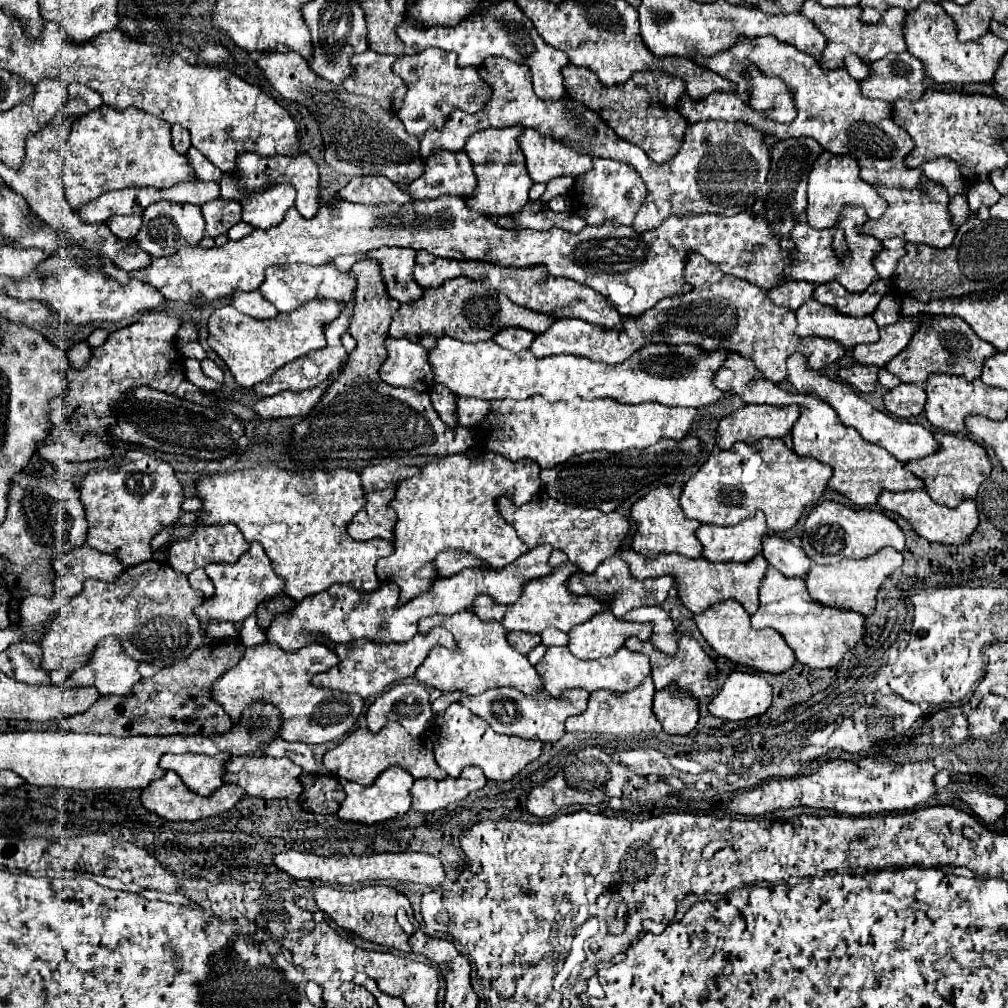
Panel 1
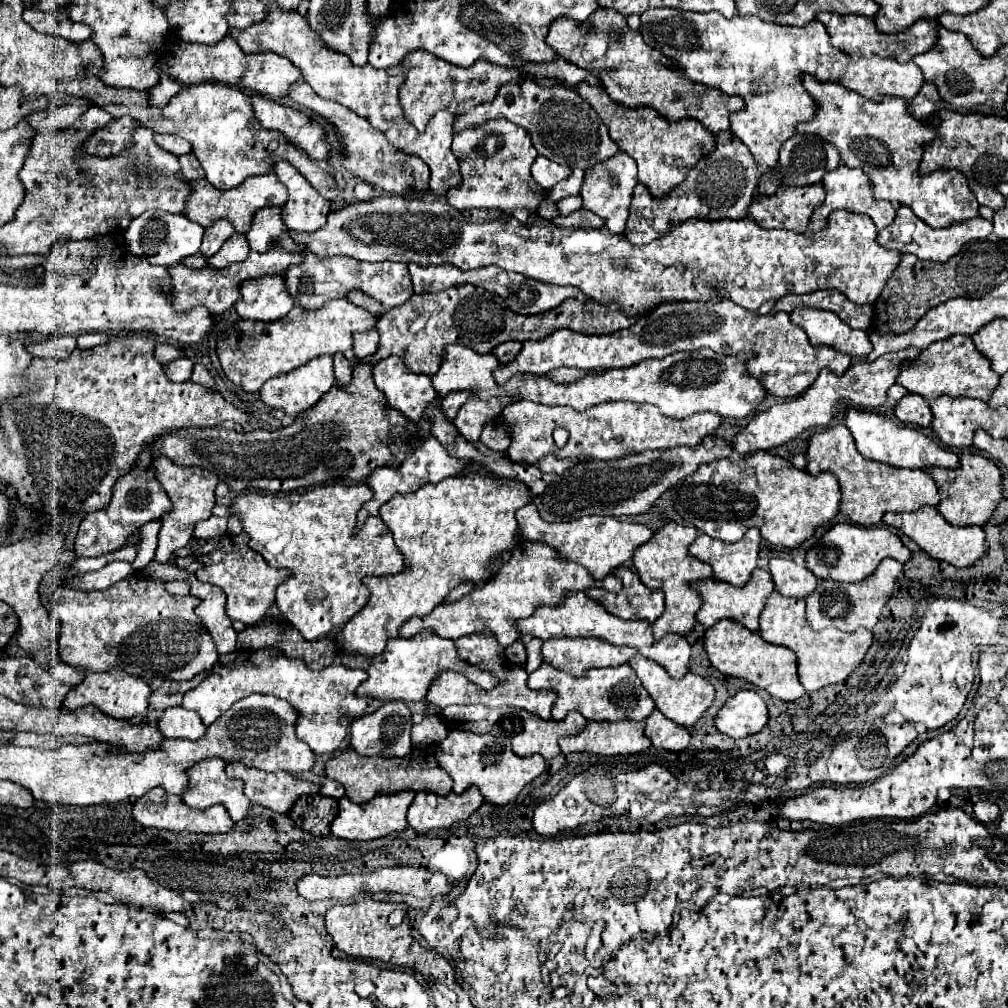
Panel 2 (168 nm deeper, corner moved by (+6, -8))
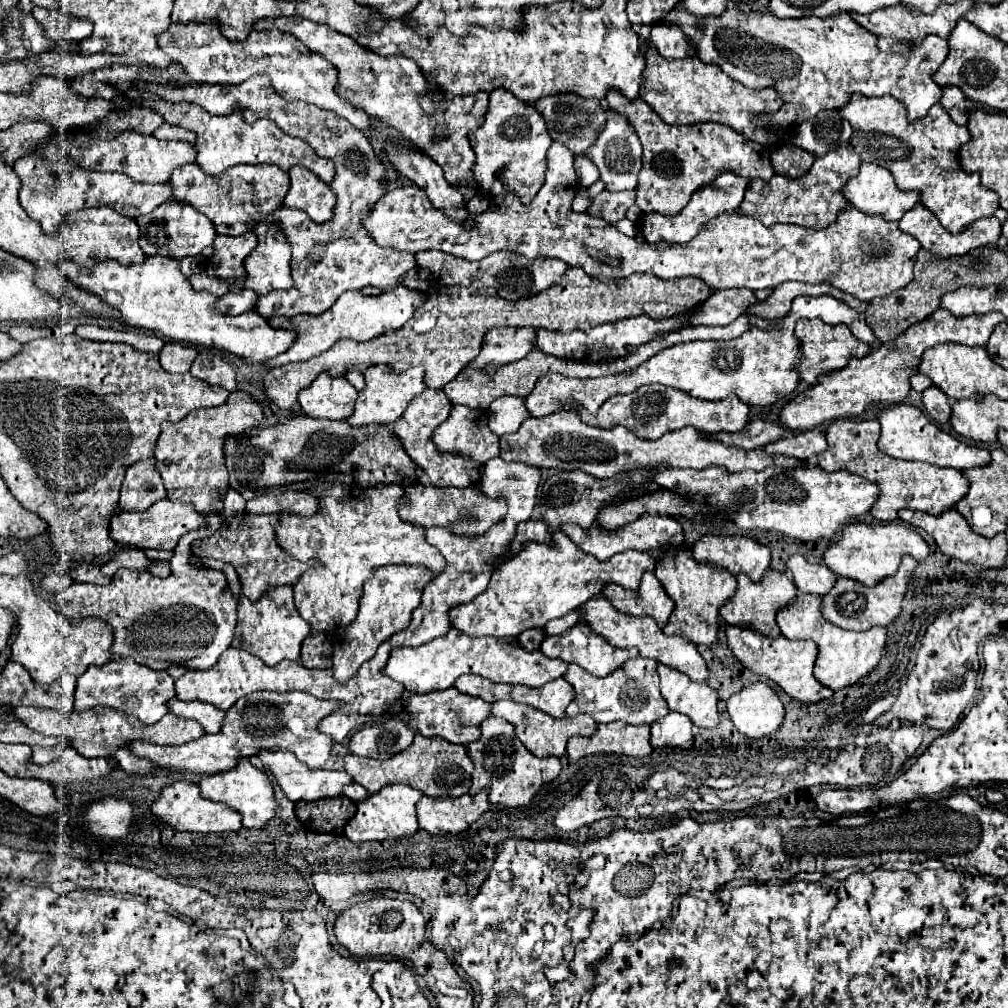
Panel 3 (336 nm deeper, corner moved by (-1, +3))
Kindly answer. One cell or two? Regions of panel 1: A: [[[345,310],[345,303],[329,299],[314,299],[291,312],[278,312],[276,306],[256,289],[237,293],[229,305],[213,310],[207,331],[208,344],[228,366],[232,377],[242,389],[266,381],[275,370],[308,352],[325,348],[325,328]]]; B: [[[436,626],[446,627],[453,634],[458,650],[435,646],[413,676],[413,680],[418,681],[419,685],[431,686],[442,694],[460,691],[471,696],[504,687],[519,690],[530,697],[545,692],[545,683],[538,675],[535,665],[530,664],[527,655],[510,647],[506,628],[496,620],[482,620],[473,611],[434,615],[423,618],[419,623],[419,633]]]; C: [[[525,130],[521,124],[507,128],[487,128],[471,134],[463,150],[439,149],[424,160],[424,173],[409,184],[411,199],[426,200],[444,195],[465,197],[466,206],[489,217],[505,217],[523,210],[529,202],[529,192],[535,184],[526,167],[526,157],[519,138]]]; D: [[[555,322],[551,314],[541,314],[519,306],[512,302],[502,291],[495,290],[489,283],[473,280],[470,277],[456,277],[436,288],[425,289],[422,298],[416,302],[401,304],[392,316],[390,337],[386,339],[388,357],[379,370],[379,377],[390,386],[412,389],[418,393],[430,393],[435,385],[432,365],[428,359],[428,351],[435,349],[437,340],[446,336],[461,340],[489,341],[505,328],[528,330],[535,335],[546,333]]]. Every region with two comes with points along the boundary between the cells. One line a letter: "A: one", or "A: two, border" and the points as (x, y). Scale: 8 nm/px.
A: two, border (229, 305), (231, 304), (240, 311), (258, 319), (271, 318), (278, 312)
B: one
C: two, border (463, 150), (471, 162), (476, 182), (471, 193), (465, 197)
D: two, border (390, 337), (406, 337), (418, 342), (427, 351)

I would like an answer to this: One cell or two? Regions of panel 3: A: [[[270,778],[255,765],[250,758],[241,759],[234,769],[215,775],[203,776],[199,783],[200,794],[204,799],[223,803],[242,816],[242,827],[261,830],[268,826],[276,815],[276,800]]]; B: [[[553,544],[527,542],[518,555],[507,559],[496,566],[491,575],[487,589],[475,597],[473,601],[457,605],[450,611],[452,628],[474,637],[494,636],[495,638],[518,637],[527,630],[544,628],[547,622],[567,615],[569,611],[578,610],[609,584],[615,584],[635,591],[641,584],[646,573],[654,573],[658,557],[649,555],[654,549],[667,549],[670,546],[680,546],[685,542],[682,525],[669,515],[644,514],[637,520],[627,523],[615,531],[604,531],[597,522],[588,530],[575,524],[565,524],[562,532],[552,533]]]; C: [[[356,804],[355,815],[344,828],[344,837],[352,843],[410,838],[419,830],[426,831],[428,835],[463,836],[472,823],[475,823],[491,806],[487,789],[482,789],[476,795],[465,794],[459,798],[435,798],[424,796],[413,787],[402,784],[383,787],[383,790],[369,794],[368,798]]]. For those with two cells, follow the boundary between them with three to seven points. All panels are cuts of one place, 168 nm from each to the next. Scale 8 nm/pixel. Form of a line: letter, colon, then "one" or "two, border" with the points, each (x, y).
A: one
B: two, border (562, 532), (583, 550), (601, 560), (630, 549), (647, 552)
C: two, border (424, 796), (415, 805), (417, 824), (420, 829)

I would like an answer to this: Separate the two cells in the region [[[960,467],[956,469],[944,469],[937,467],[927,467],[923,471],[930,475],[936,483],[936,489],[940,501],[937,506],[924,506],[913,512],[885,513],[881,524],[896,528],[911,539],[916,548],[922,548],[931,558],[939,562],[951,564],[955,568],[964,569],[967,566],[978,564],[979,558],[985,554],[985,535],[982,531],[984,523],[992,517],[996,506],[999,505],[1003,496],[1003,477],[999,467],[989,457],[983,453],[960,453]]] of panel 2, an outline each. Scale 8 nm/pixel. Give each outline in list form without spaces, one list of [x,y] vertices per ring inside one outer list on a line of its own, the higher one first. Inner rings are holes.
[[[960,453],[960,467],[944,469],[927,467],[923,471],[930,475],[936,483],[940,501],[936,507],[938,513],[953,526],[977,525],[984,527],[984,523],[992,517],[996,506],[1003,496],[1003,477],[999,467],[983,453]]]
[[[924,506],[913,512],[885,513],[881,524],[896,528],[911,539],[916,548],[922,548],[931,558],[964,569],[978,564],[985,554],[985,535],[981,526],[953,526],[942,517],[936,507]]]

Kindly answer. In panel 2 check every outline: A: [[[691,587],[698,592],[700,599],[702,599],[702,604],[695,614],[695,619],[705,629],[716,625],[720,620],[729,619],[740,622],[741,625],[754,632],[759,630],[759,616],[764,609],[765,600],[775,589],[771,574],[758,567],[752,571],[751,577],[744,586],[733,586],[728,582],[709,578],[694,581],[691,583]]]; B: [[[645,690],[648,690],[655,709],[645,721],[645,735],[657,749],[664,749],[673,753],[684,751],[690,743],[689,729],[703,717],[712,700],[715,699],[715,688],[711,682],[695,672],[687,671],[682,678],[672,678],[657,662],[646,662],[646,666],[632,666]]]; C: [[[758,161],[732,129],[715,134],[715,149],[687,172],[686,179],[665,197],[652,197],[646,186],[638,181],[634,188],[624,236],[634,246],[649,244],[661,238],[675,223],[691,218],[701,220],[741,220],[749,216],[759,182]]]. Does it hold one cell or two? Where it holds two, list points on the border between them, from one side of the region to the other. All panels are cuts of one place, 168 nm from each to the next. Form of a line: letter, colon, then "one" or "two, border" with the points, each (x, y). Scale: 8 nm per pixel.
A: one
B: two, border (655, 709), (672, 720), (688, 729)
C: one

